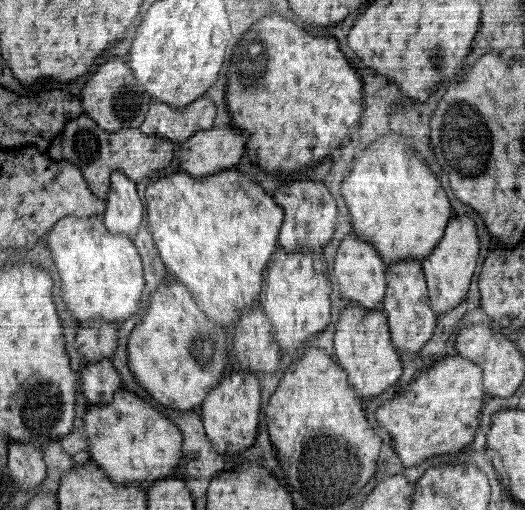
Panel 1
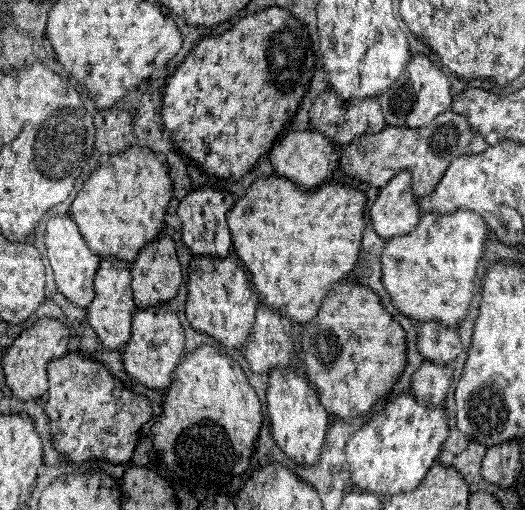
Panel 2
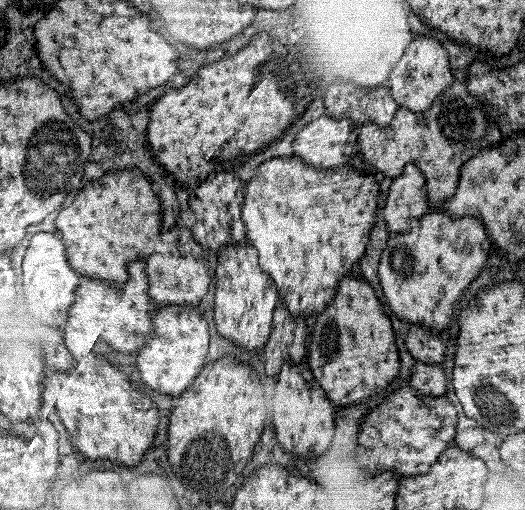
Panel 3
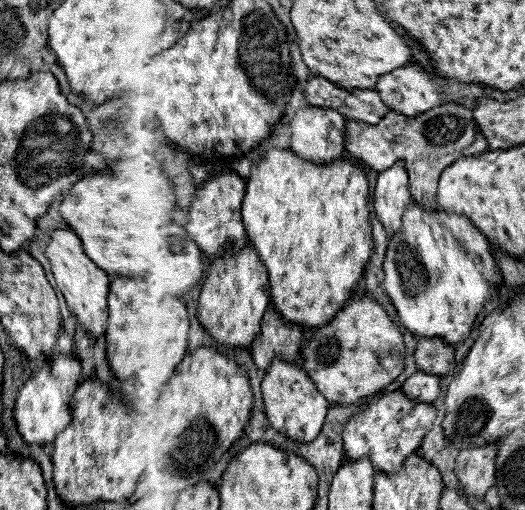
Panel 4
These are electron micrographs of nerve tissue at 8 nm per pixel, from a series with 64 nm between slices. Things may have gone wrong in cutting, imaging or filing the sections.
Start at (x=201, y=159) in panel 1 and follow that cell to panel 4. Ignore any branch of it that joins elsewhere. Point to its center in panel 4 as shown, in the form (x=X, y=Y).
(x=309, y=139)

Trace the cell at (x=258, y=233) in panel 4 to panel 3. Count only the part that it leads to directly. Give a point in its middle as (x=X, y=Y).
(x=308, y=229)

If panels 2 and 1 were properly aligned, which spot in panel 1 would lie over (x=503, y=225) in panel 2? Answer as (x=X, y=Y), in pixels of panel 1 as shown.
(x=30, y=235)

